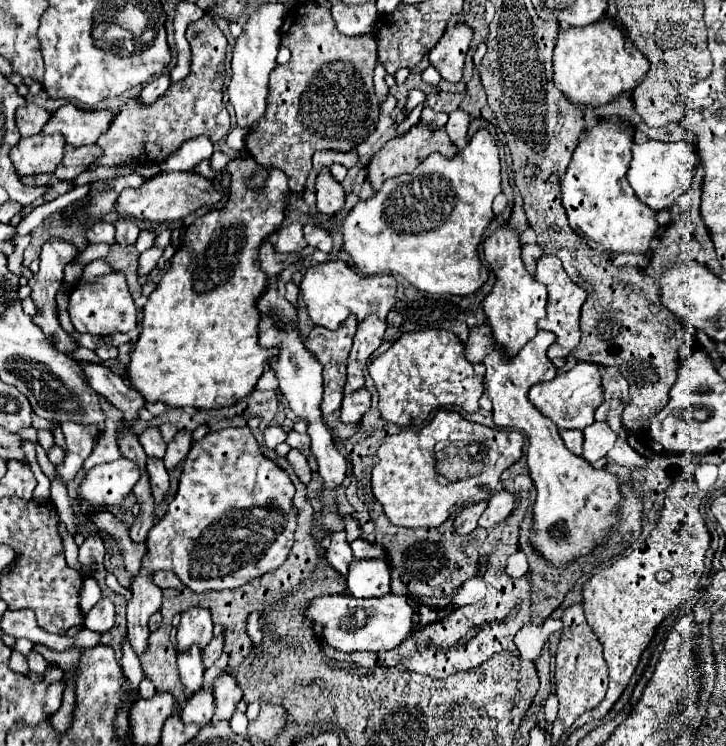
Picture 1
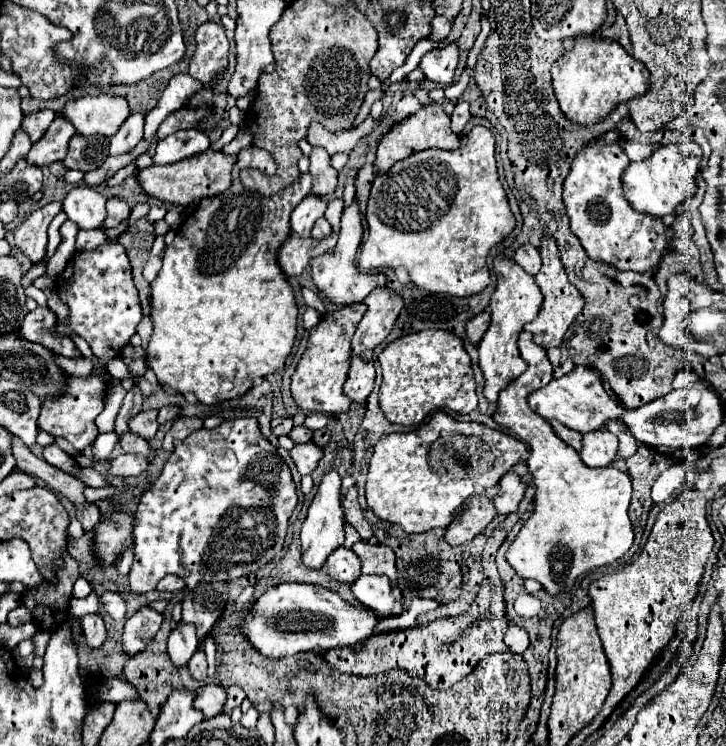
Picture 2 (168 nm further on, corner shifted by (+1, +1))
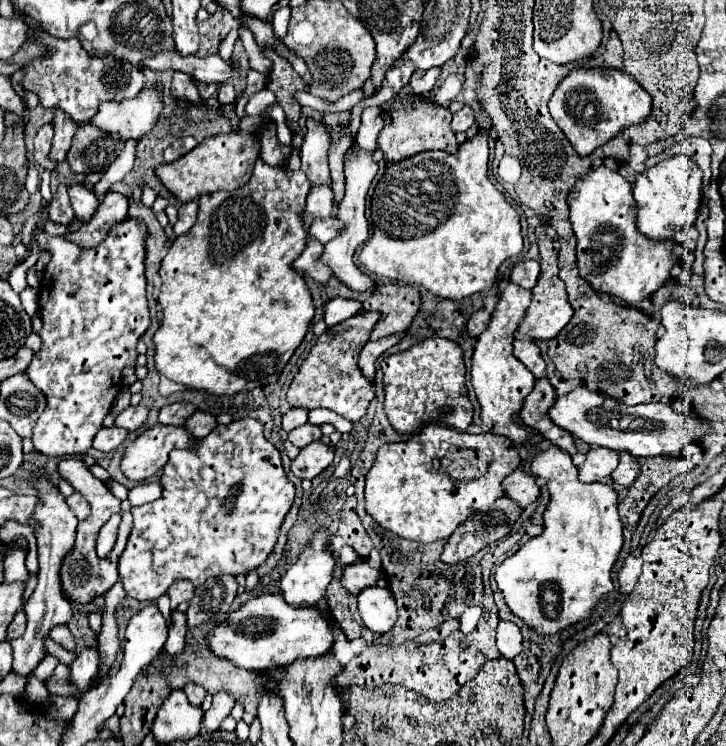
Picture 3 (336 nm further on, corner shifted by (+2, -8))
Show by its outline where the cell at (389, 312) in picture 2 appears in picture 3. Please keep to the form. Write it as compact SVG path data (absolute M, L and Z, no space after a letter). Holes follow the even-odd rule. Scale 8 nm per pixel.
M397 283L377 285L375 291L371 293L371 297L363 303L363 309L365 309L365 311L379 311L379 313L381 313L381 319L377 321L377 325L375 325L373 331L371 331L371 337L369 337L371 341L381 339L381 337L389 337L389 335L399 335L399 333L403 333L403 331L409 327L409 323L411 323L411 319L415 317L415 313L419 311L419 305L421 305L421 301L419 301L419 291L417 291L415 287L401 287L401 285L393 287L393 285L397 285Z

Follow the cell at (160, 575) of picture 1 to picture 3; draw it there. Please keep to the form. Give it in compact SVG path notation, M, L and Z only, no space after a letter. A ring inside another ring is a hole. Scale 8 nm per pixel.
M175 581L167 591L167 595L171 597L171 609L177 609L181 601L189 601L193 597L193 591L195 587L191 581Z

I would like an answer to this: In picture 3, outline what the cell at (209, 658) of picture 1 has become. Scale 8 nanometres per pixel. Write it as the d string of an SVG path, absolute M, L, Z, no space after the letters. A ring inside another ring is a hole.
M189 683L187 687L183 687L187 699L193 703L193 705L201 705L203 703L203 697L205 697L205 689L201 685L195 685L195 683Z

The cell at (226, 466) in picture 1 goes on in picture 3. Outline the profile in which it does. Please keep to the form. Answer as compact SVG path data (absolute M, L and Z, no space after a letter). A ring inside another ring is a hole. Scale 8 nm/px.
M237 419L231 421L229 425L219 425L215 427L215 431L211 431L211 435L207 435L201 441L195 441L193 449L175 449L169 455L167 465L163 467L161 473L161 483L163 483L163 495L151 503L145 503L141 507L133 507L131 515L133 515L133 529L129 535L129 543L123 551L123 555L119 557L119 577L125 585L125 591L129 597L135 597L139 601L155 601L159 599L171 583L179 581L179 579L189 579L195 587L203 585L209 577L221 577L221 575L241 575L241 573L249 573L253 569L257 569L261 563L267 561L269 553L273 551L277 537L279 537L279 529L283 519L287 517L291 505L293 505L293 497L295 497L295 485L287 479L283 465L281 465L281 457L279 451L275 449L275 445L271 445L265 437L263 437L263 425L255 419Z

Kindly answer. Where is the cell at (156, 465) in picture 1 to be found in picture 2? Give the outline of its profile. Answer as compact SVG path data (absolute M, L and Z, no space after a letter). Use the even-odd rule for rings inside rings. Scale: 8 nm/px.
M124 432L120 438L118 438L118 444L122 446L124 452L136 452L136 454L148 454L148 458L152 460L156 456L156 450L148 446L148 442L132 432Z

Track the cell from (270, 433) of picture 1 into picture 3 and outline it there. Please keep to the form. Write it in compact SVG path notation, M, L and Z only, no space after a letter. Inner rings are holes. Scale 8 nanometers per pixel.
M289 409L285 415L283 415L283 431L289 433L293 431L295 427L301 427L307 423L307 409Z

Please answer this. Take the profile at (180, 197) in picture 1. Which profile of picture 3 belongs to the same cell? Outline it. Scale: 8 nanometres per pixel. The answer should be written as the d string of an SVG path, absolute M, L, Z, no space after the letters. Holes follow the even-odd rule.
M243 131L215 135L211 139L205 139L205 143L197 145L191 153L183 155L175 163L159 165L155 169L155 175L181 203L189 203L199 199L205 193L235 191L241 185L245 185L251 177L257 157L259 157L259 143L255 135L243 133Z

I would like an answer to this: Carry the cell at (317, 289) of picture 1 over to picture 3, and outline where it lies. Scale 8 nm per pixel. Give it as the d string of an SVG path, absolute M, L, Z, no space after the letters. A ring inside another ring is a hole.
M355 149L347 153L347 163L345 163L345 197L343 203L339 203L339 211L337 211L337 219L343 221L343 231L333 240L329 241L327 251L323 251L321 259L325 265L331 267L333 275L351 291L363 293L367 289L373 289L375 282L363 275L355 265L354 255L359 246L361 246L369 238L370 222L365 217L365 195L369 191L369 185L373 181L377 173L377 163L371 159L371 153L363 151L363 149Z

